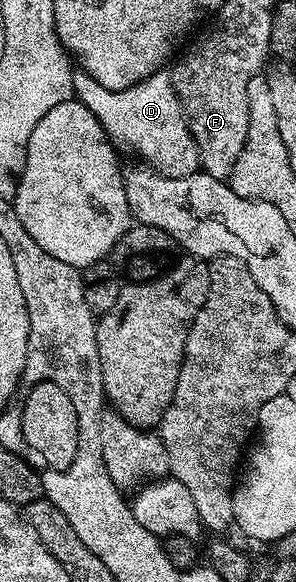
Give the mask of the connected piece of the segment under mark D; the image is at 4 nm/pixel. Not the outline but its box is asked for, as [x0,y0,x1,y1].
[72,70,200,179]

